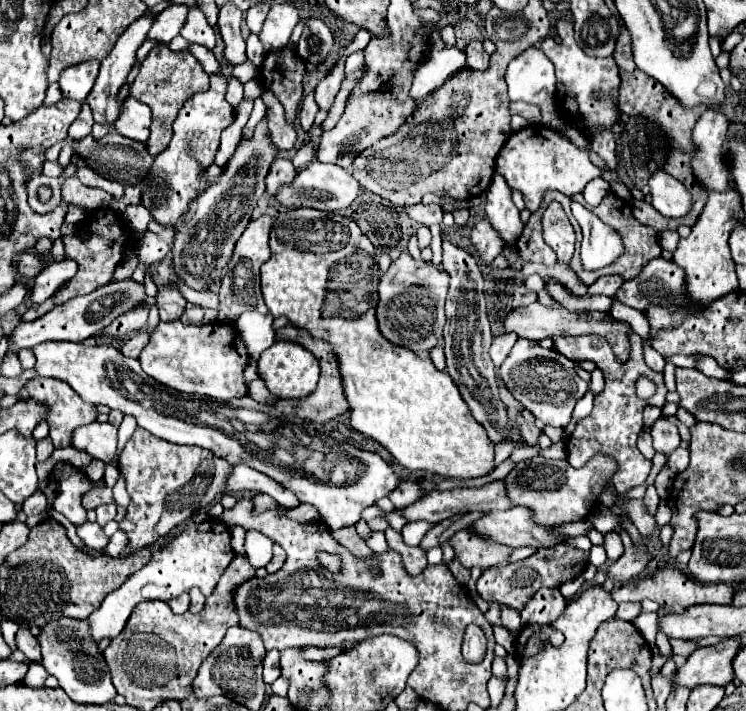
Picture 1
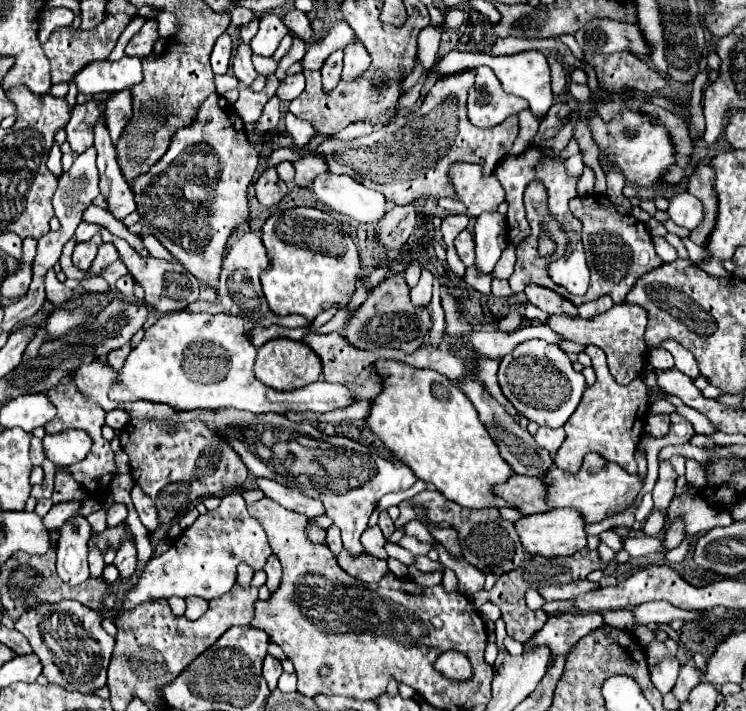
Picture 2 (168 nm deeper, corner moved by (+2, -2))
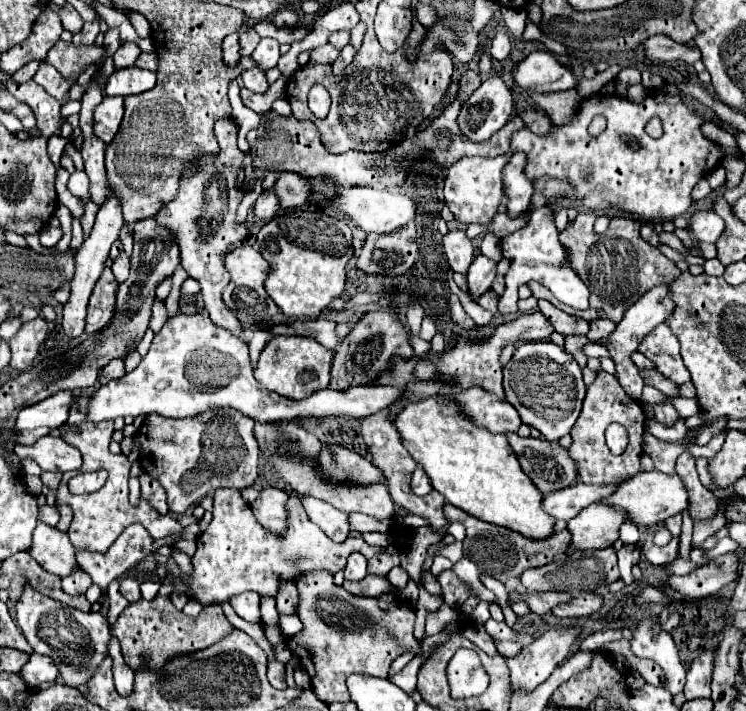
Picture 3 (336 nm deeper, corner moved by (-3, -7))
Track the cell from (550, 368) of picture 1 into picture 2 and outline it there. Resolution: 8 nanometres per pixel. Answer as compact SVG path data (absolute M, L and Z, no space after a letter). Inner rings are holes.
M530 339L520 343L512 353L500 361L498 381L506 399L518 409L520 415L542 427L562 427L576 411L586 381L582 373L572 369L572 363L564 351L542 339Z

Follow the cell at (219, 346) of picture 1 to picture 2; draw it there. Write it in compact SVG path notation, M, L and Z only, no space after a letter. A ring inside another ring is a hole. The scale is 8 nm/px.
M170 313L146 329L144 339L132 349L120 369L120 381L112 387L110 395L114 401L148 399L168 403L176 409L234 407L252 413L284 413L288 409L326 413L354 403L348 389L326 381L316 381L288 393L268 389L256 379L254 361L256 347L248 339L242 317L224 313Z

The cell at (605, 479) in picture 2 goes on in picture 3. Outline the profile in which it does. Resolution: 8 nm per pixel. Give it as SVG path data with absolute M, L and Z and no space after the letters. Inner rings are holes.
M651 470L651 472L639 472L633 478L627 478L627 482L621 482L617 492L605 498L603 502L611 506L621 506L627 512L631 522L651 526L651 524L667 520L669 516L683 512L689 506L689 496L687 496L685 484L681 482L677 474L663 474L663 472Z

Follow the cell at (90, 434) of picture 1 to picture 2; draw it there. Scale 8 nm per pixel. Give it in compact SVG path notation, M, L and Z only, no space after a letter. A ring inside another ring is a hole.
M68 429L64 433L56 433L54 437L44 437L42 443L48 459L56 465L72 465L82 461L92 449L90 435L80 429Z

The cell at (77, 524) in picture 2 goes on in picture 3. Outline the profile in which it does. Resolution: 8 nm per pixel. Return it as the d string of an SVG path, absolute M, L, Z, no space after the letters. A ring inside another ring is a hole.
M77 568L69 578L63 578L63 590L67 594L85 594L89 586L91 586L91 578L81 568Z

